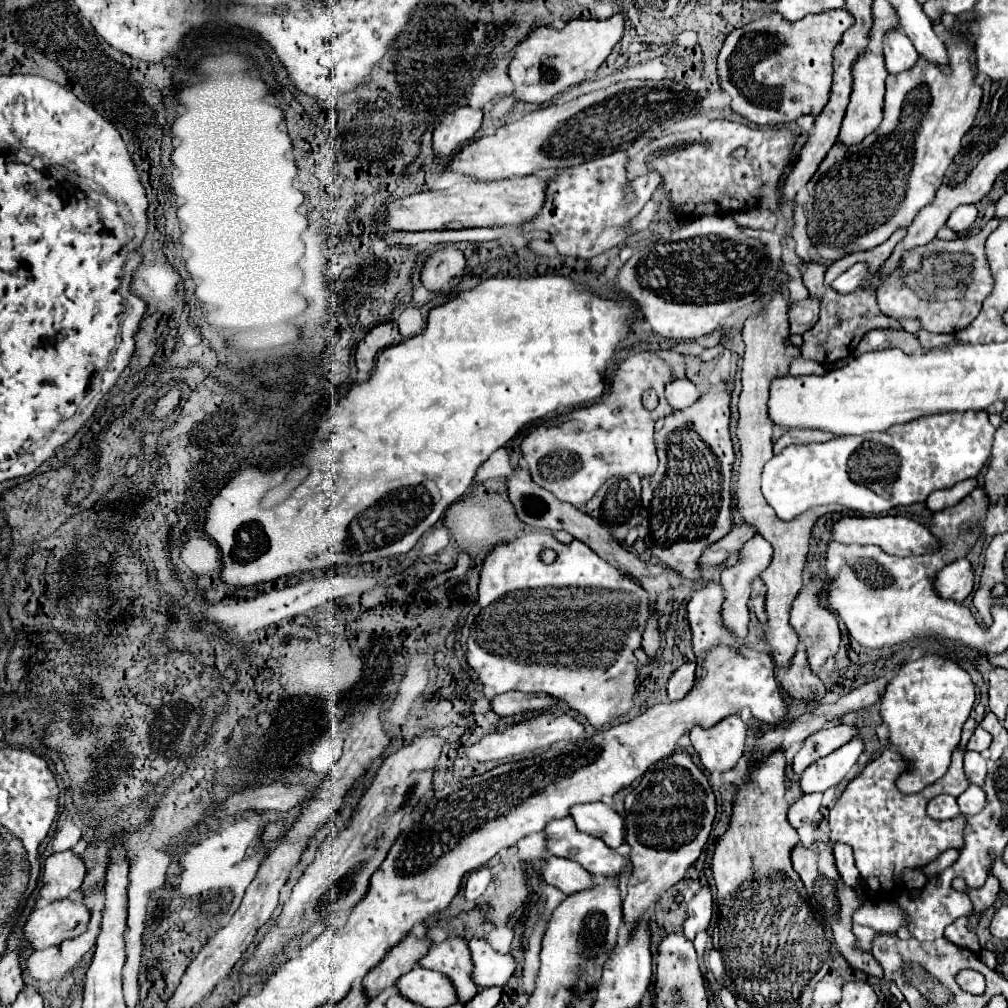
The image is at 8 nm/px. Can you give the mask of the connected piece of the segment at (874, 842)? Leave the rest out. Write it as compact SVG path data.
M885 748L881 756L871 760L863 772L849 782L829 812L831 842L843 842L853 848L855 866L859 868L859 874L867 888L891 892L901 882L901 872L905 868L923 868L945 850L963 846L963 828L967 824L963 816L951 820L933 820L925 812L927 802L933 796L959 796L969 788L969 780L963 772L963 754L965 750L955 748L947 774L919 794L899 792L895 782L901 772L909 768L909 762L903 760L895 748Z

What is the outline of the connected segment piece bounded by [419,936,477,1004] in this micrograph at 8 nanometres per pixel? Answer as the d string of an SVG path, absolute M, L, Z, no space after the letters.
M447 938L445 942L429 948L429 954L421 958L419 964L447 974L457 988L461 1004L477 994L477 986L471 980L471 950L463 938Z

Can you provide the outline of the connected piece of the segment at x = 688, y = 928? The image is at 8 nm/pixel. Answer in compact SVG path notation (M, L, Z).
M709 886L701 888L701 892L695 894L695 898L689 902L687 908L687 920L685 920L685 930L683 934L693 940L697 932L705 930L711 922L713 916L713 894L709 890Z

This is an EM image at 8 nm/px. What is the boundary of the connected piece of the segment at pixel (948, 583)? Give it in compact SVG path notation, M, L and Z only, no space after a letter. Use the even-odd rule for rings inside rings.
M959 558L943 566L935 576L933 588L941 598L963 602L973 590L973 570L969 560Z

